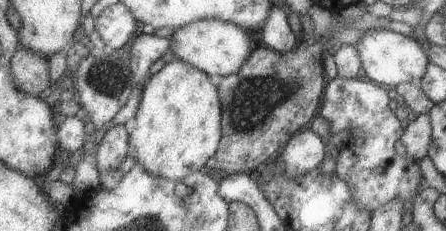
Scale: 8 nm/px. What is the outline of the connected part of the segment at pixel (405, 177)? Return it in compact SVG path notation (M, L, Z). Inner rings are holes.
M336 76L334 79L326 80L324 99L319 113L329 126L329 139L324 142L324 145L325 153L336 162L335 175L349 185L357 206L365 208L370 213L393 198L399 198L403 203L410 201L420 178L423 177L416 161L409 156L398 156L395 153L394 143L401 137L404 123L398 121L395 113L388 109L388 101L387 89L371 80L360 81L356 78L345 79Z

